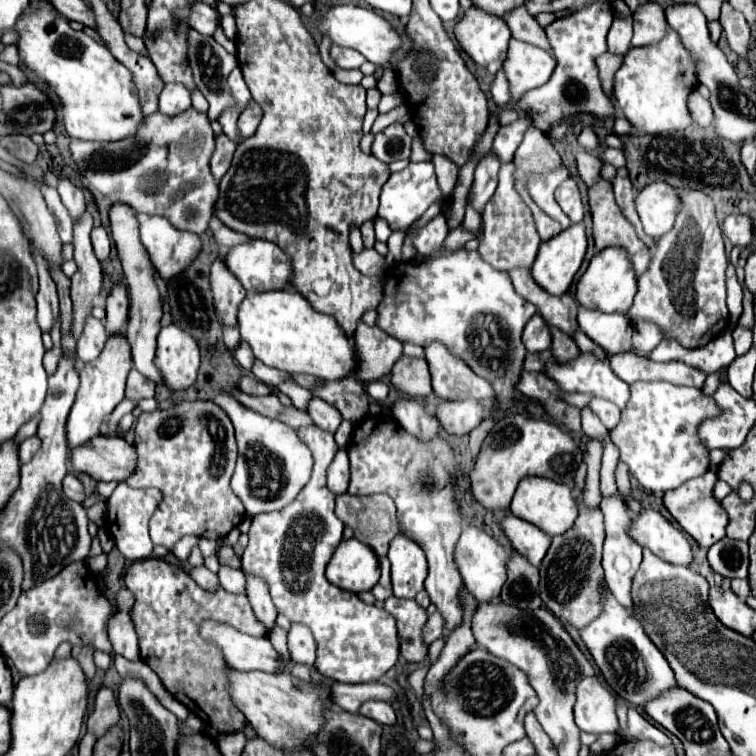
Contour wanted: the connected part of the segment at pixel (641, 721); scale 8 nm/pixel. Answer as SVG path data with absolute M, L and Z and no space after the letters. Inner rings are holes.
M636 707L628 709L628 727L624 729L624 735L632 739L652 739L658 741L658 745L670 745L668 735L654 727L648 719L644 719L644 715Z

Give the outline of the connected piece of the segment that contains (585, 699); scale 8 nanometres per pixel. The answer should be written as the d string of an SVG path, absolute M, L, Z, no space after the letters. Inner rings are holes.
M586 677L576 689L574 717L580 731L602 735L616 733L618 717L616 703L610 691L598 681L598 677Z

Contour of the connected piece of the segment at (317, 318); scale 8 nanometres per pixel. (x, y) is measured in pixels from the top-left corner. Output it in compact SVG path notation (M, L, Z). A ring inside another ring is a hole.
M276 289L248 293L238 309L238 327L240 337L268 367L296 375L314 375L320 379L342 379L354 371L356 357L352 341L346 339L332 317L314 311L312 305L296 291Z

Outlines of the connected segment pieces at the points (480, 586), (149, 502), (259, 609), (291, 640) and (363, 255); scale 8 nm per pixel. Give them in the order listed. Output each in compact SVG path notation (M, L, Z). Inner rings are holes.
M466 525L456 543L454 561L456 561L456 567L460 571L466 591L474 595L476 601L494 601L500 595L500 589L506 581L506 549L488 533L484 533L482 529L474 525Z
M120 483L112 497L108 499L108 527L110 533L114 537L114 543L118 547L118 551L124 555L124 559L128 561L138 561L138 559L148 559L152 555L152 541L148 535L148 521L154 513L154 509L158 507L160 501L160 493L158 489L132 489L126 483Z
M246 577L246 581L248 581L246 589L248 589L248 599L252 605L252 611L258 617L258 621L266 627L266 637L270 637L270 633L276 625L276 609L270 599L270 593L266 589L266 583L256 577Z
M292 623L292 629L288 633L288 649L290 649L294 663L314 667L316 645L314 645L314 637L312 637L310 629L306 629L304 625Z
M362 249L360 253L354 253L352 263L362 275L378 275L384 271L384 257L374 249Z

